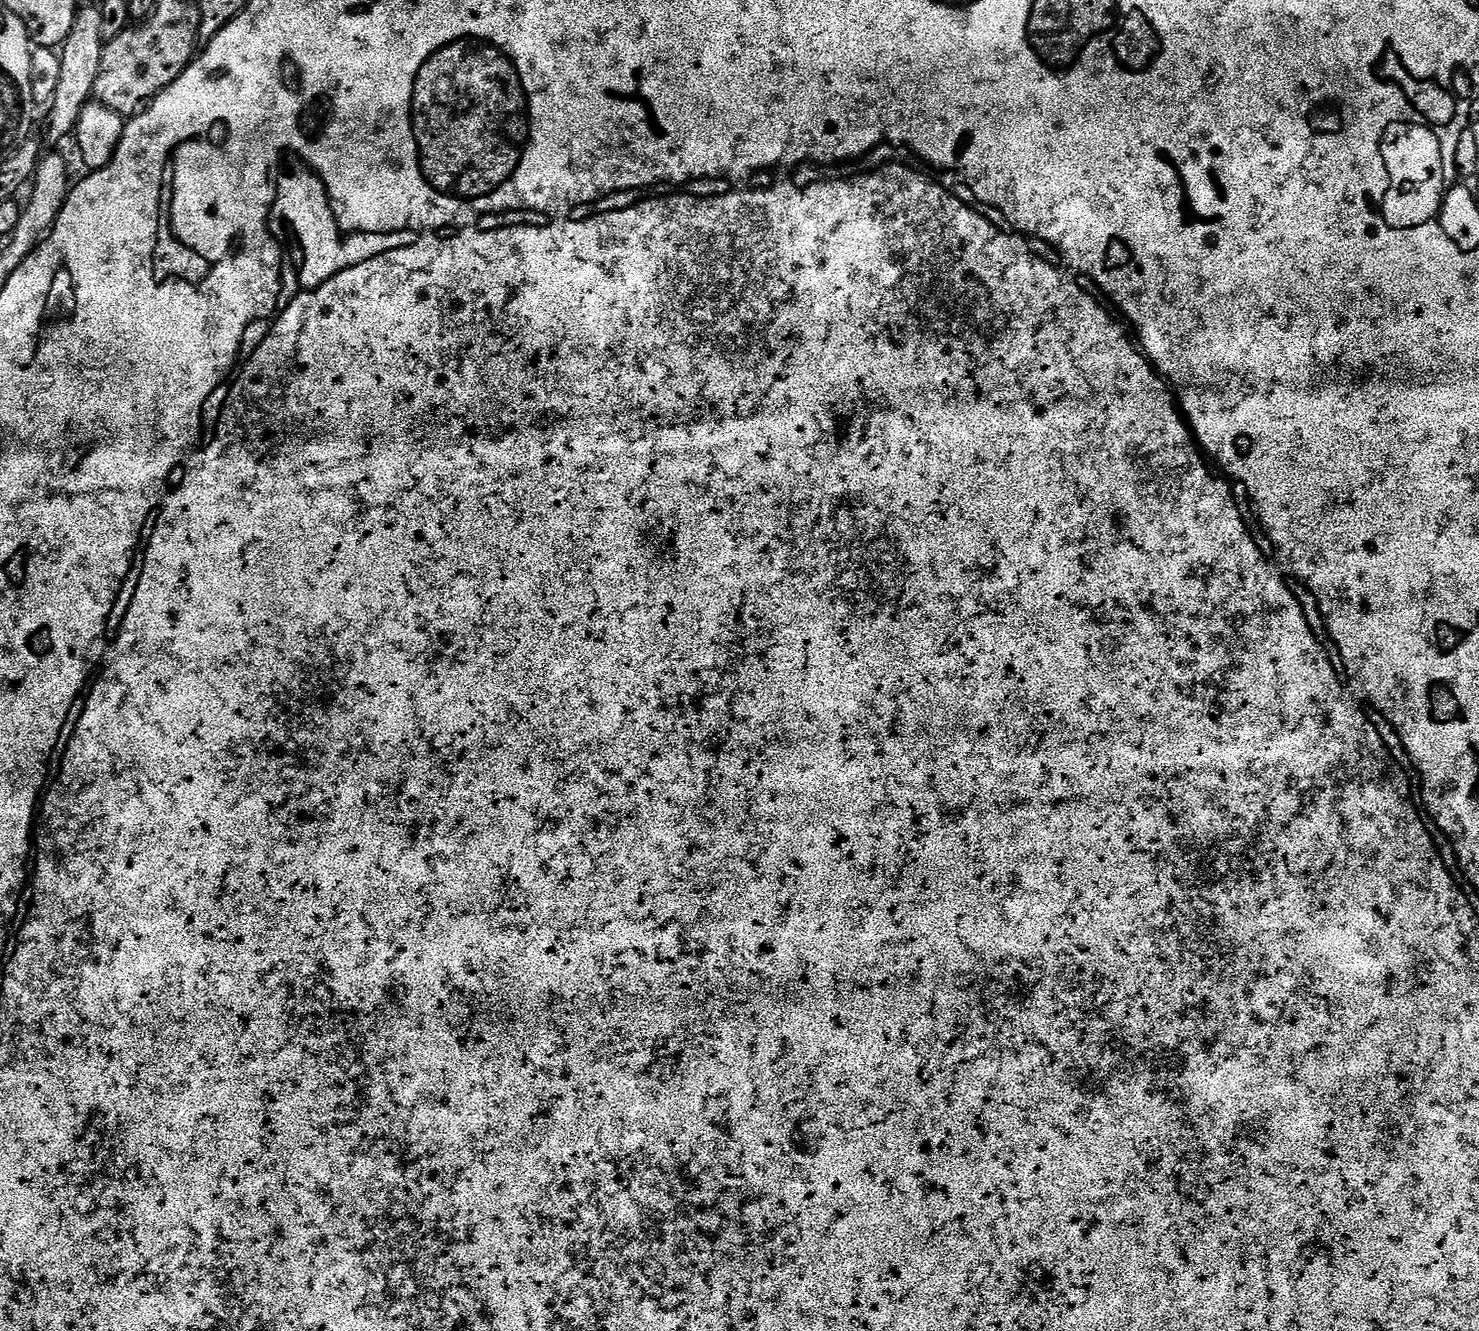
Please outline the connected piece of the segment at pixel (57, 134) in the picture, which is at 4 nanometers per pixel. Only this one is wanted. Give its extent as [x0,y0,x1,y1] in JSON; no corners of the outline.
[43,3,106,146]

